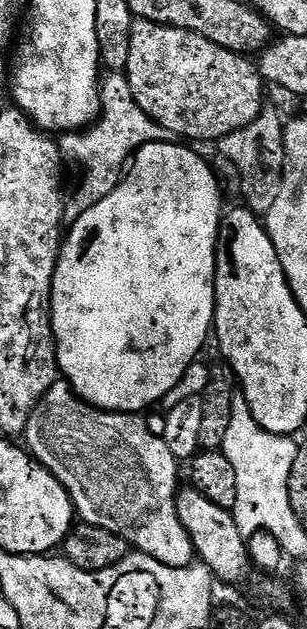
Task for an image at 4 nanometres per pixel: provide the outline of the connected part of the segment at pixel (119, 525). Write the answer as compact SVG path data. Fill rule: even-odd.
M59 381L36 405L28 421L24 443L30 454L54 474L60 485L64 485L81 522L108 529L108 533L116 533L116 537L124 537L135 552L169 567L188 567L195 562L194 546L178 509L179 460L174 458L161 434L150 432L142 417L134 413L99 411L78 398L69 383Z

